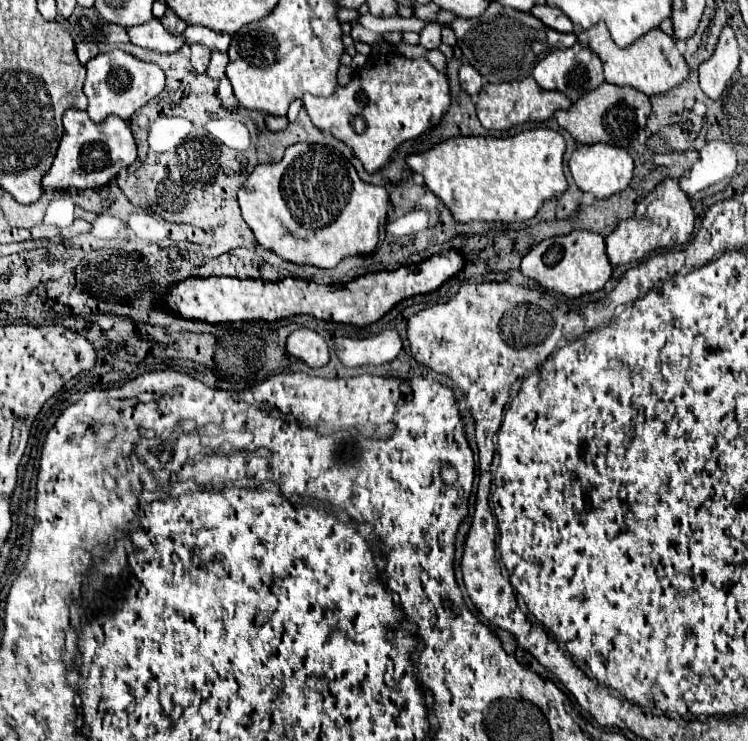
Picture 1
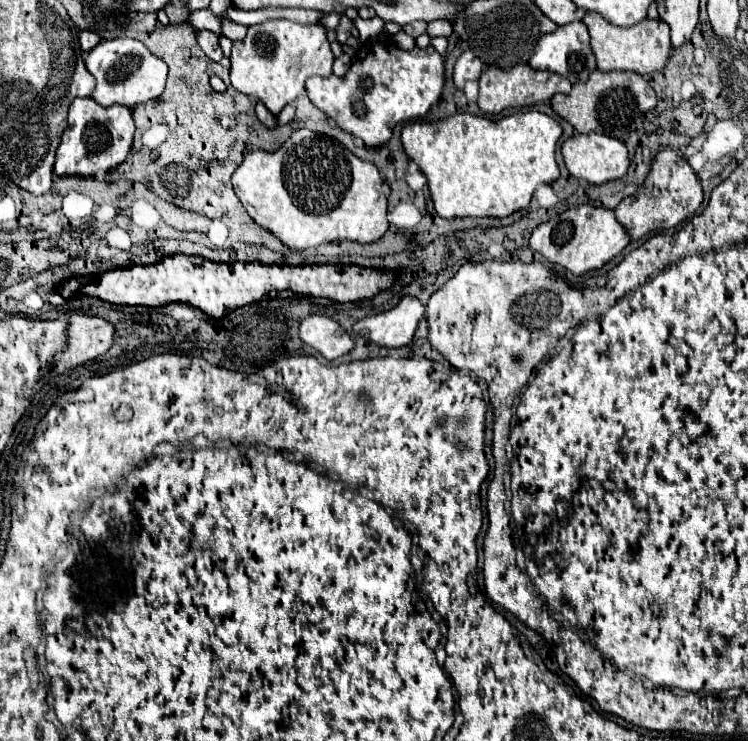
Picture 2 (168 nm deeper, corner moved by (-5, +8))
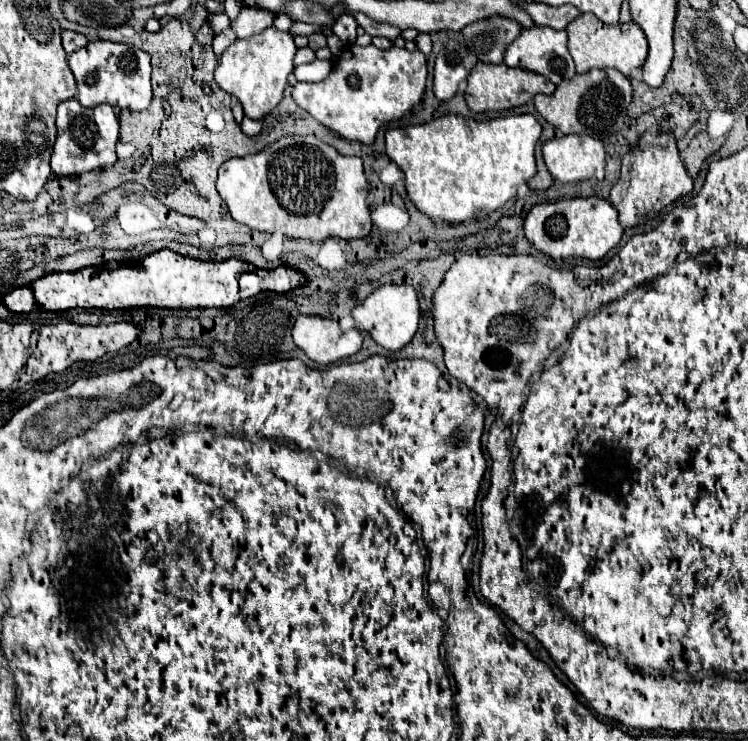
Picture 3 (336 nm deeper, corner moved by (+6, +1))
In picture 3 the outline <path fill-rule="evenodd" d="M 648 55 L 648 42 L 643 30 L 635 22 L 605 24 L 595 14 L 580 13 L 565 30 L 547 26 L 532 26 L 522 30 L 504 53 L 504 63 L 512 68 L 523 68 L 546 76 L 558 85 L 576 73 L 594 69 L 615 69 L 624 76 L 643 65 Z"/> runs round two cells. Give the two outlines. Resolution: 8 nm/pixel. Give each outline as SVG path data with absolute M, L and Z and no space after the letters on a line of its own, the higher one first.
M580 13L567 24L565 31L568 37L567 48L578 74L594 69L615 69L628 76L632 70L643 65L648 55L647 38L635 22L605 24L595 14Z
M532 26L528 30L522 30L519 36L509 44L504 53L504 63L512 68L523 68L546 76L558 85L562 80L576 76L576 68L571 54L567 48L567 31L555 30L547 26Z

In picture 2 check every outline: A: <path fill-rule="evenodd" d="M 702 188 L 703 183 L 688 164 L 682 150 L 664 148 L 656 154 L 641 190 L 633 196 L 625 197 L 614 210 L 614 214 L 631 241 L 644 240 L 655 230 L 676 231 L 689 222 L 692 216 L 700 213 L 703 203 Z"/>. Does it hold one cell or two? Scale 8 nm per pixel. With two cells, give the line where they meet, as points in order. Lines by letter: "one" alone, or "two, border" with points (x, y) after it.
A: one

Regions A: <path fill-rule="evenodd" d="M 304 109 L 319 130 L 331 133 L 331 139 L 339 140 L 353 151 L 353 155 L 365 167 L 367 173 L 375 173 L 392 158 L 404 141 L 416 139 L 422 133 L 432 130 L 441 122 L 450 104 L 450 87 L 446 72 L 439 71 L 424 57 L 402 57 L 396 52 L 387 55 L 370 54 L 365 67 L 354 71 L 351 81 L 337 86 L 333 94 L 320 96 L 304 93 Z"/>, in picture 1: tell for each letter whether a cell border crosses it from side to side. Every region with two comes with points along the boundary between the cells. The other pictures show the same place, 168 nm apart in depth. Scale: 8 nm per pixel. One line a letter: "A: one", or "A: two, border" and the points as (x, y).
A: one

